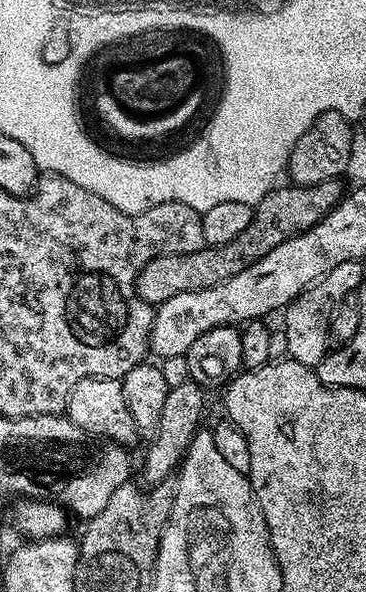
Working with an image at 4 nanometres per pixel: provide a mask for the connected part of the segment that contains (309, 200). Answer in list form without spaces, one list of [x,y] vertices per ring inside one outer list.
[[[330,179],[312,187],[276,186],[260,203],[254,204],[253,221],[249,221],[249,226],[239,236],[233,237],[229,245],[204,245],[197,253],[153,257],[153,261],[149,261],[141,269],[135,282],[135,292],[146,303],[158,305],[169,301],[169,297],[177,297],[177,293],[209,289],[229,281],[229,277],[237,277],[237,273],[261,261],[265,253],[277,249],[281,241],[289,241],[289,237],[305,233],[314,223],[320,223],[342,201],[345,188],[341,184],[339,179]]]

